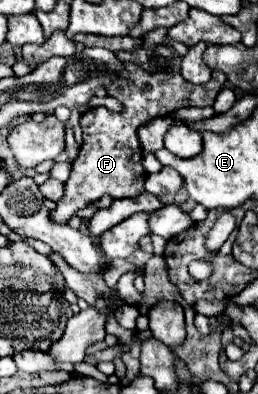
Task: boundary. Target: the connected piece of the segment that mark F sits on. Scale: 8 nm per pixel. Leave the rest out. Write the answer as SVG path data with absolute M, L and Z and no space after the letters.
M126 64L124 92L120 92L120 88L108 88L108 94L124 104L124 112L116 114L116 112L108 112L104 106L98 106L92 108L88 116L80 118L84 142L78 158L72 162L72 174L66 182L66 192L62 200L56 204L56 208L50 212L52 222L68 224L78 210L98 202L104 194L112 198L132 198L144 192L146 172L140 164L142 148L136 136L138 126L142 126L144 122L156 116L172 114L182 106L212 106L216 94L224 88L224 84L226 84L226 76L222 72L214 72L208 84L196 86L196 84L188 84L178 72L150 74L142 68L136 68L136 64Z

